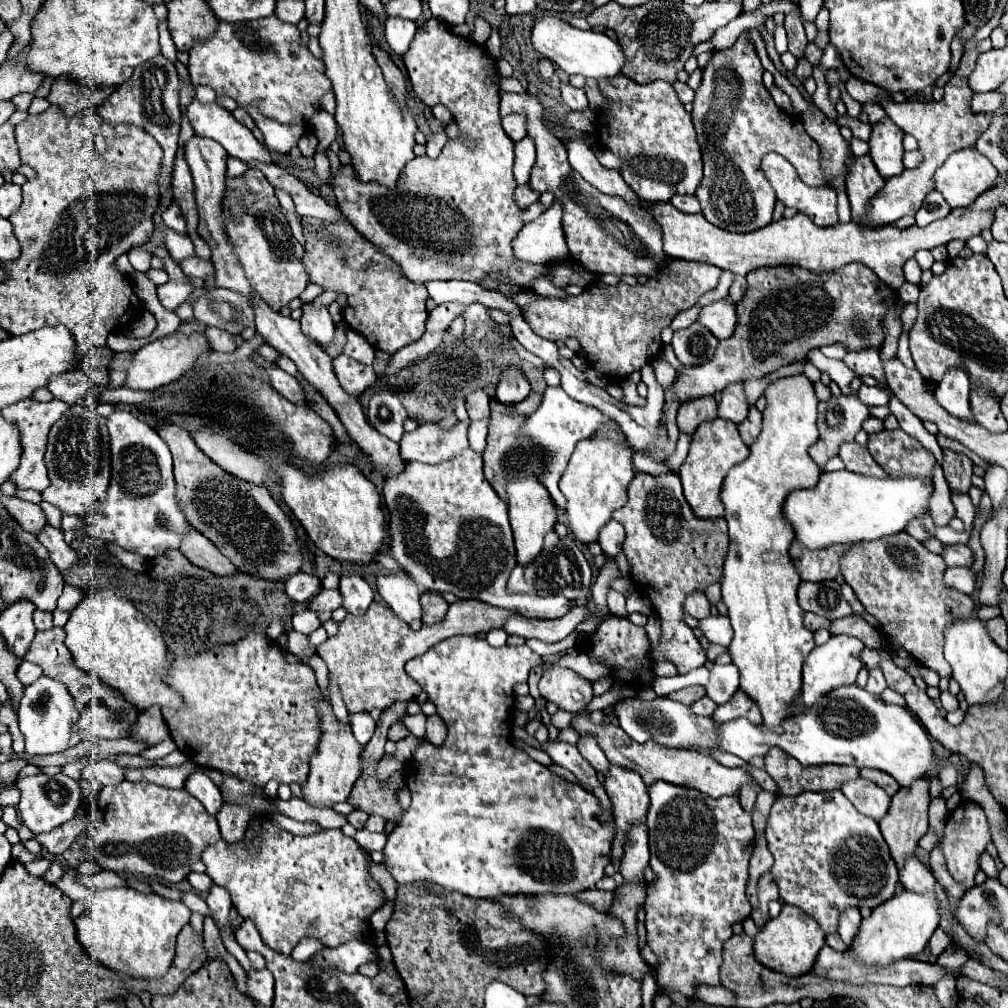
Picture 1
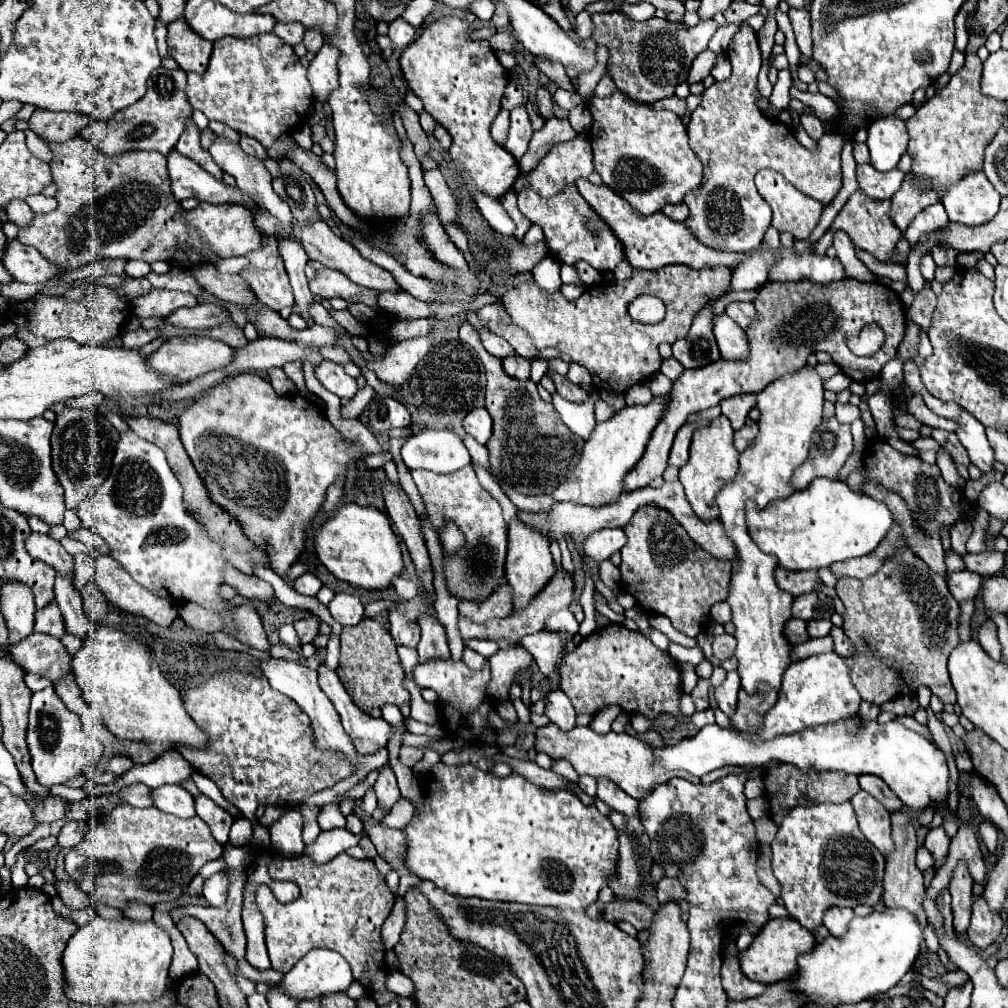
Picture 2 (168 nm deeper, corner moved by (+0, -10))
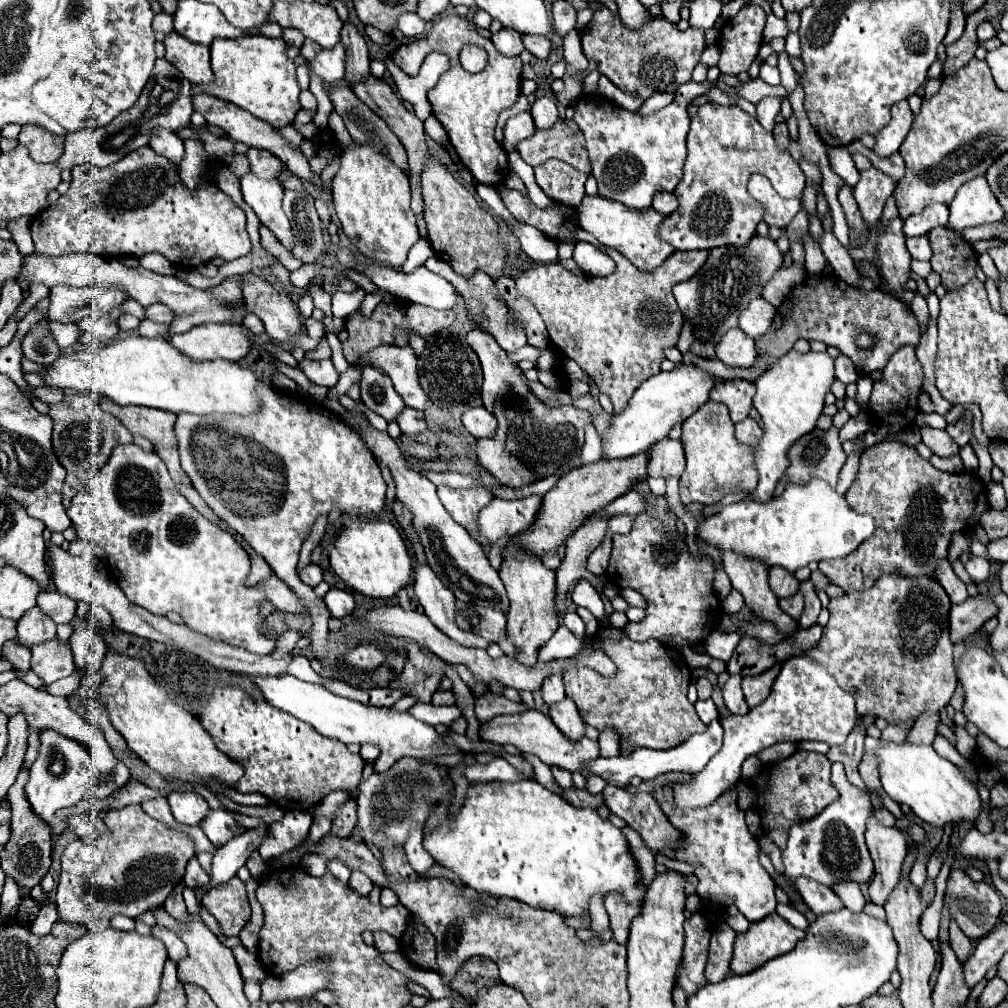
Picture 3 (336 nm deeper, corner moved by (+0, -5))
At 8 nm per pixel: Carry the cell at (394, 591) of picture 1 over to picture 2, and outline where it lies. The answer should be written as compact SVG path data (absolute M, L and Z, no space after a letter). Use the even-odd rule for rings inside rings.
M390 611L388 615L390 621L390 635L394 637L396 645L406 645L406 647L416 647L420 641L420 627L418 623L406 619L400 611Z

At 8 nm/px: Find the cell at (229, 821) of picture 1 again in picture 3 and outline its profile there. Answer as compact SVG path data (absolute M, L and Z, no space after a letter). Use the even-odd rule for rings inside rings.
M236 946L234 956L238 960L240 966L240 973L244 980L256 980L256 982L264 982L264 978L268 976L266 968L262 968L260 958L256 954L248 954L244 946Z

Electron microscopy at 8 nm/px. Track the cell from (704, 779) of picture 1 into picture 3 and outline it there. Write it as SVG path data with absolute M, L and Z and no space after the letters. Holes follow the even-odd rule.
M526 710L522 714L508 714L508 716L494 716L492 720L480 724L480 738L484 742L492 742L492 744L500 744L500 746L512 744L522 754L534 754L544 764L560 766L570 772L582 772L584 762L600 756L598 742L592 742L590 738L582 738L578 742L568 740L566 736L562 736L562 732L556 728L556 724L538 710Z

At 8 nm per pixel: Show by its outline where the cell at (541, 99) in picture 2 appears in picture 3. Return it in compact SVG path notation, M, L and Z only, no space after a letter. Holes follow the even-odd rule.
M546 96L538 98L538 100L532 104L530 114L532 114L532 118L534 118L534 122L536 122L536 128L538 128L538 130L552 128L552 126L554 126L554 122L558 120L556 104L554 104L550 98L546 98Z

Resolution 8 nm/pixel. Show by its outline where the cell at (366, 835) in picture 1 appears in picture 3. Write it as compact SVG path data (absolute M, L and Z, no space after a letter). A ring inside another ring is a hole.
M332 860L332 862L328 862L328 872L330 872L336 880L340 880L342 884L348 884L350 868L348 868L344 862L340 862L340 860Z

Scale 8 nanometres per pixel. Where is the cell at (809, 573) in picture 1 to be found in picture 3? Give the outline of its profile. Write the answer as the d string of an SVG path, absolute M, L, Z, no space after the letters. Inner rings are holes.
M772 566L768 570L768 584L770 584L772 592L776 594L776 598L790 598L798 592L800 582L796 580L796 576L792 572Z

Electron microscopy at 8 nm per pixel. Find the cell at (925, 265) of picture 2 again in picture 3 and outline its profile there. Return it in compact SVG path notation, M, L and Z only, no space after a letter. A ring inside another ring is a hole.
M928 236L906 238L906 246L908 246L908 252L912 254L912 258L916 258L916 260L930 260L930 256L932 256Z

